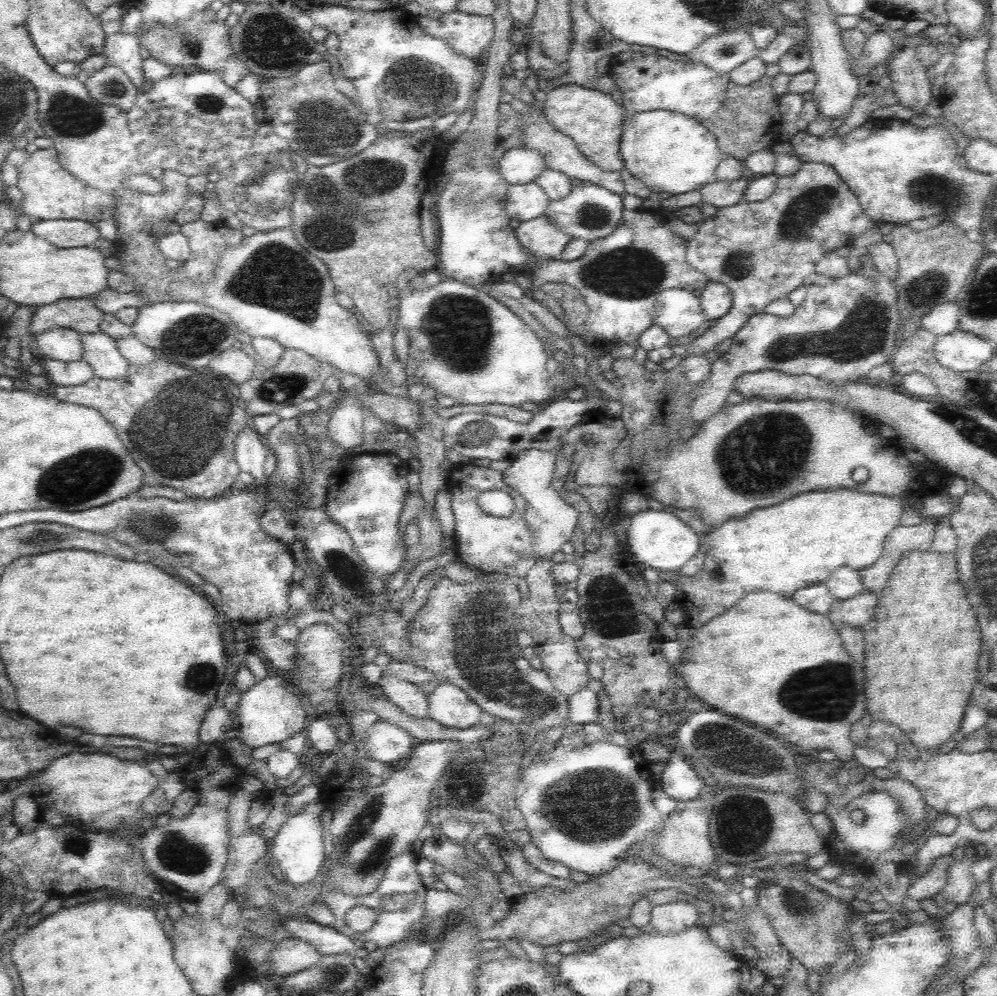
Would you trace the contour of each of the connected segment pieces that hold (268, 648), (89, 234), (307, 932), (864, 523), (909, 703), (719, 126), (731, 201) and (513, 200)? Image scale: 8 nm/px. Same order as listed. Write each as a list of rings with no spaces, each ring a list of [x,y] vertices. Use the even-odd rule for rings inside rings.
[[[270,617],[254,623],[255,629],[252,630],[252,643],[256,646],[255,650],[264,660],[270,662],[278,671],[294,672],[296,665],[296,641],[285,640],[274,634],[274,630],[279,626],[281,620]]]
[[[42,220],[31,231],[58,248],[94,247],[100,231],[94,223],[84,220]]]
[[[286,918],[284,928],[290,932],[290,938],[308,942],[321,955],[354,955],[357,947],[348,936],[337,932],[334,927],[321,925],[300,918]]]
[[[834,488],[828,492],[806,492],[782,504],[752,510],[750,516],[726,520],[726,523],[705,536],[705,543],[702,545],[705,553],[702,570],[694,576],[680,576],[678,580],[678,586],[693,604],[692,609],[686,613],[690,616],[691,626],[704,626],[708,620],[720,616],[740,598],[756,590],[770,590],[791,598],[800,588],[825,583],[828,577],[842,566],[850,566],[857,571],[868,568],[880,556],[888,533],[900,525],[906,508],[904,504],[908,504],[900,500],[905,499]]]
[[[931,548],[928,550],[908,550],[902,554],[898,564],[888,576],[886,588],[877,594],[878,604],[876,604],[876,612],[872,616],[872,620],[862,626],[864,632],[864,640],[866,640],[866,656],[864,656],[864,672],[866,672],[866,684],[864,684],[864,692],[866,692],[866,702],[868,704],[867,712],[870,712],[871,719],[884,720],[884,722],[892,722],[895,726],[902,729],[904,735],[917,746],[919,750],[936,751],[940,744],[950,741],[953,733],[960,731],[960,722],[964,716],[964,710],[968,706],[968,698],[970,692],[976,684],[976,660],[980,654],[980,628],[978,628],[978,620],[976,620],[976,612],[972,610],[968,598],[966,598],[966,590],[962,586],[962,582],[958,578],[958,565],[955,553],[952,552],[936,552]]]
[[[764,75],[748,86],[730,81],[725,95],[719,110],[710,120],[702,122],[708,131],[716,136],[720,154],[744,161],[758,150],[777,149],[778,134],[781,130],[780,97],[772,89],[772,77]]]
[[[740,176],[736,180],[714,180],[714,182],[708,182],[706,186],[700,188],[702,195],[702,202],[706,204],[712,204],[718,208],[724,208],[724,206],[734,206],[742,202],[744,198],[744,190],[748,180]]]
[[[536,181],[508,186],[504,208],[508,216],[521,222],[544,215],[551,200]]]

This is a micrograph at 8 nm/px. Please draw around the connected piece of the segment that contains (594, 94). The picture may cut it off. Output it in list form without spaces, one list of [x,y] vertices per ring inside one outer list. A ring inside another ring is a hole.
[[[574,83],[562,84],[547,92],[541,105],[549,124],[564,135],[570,136],[578,151],[582,152],[588,161],[605,171],[620,171],[624,168],[620,157],[620,140],[625,109],[610,93]]]

